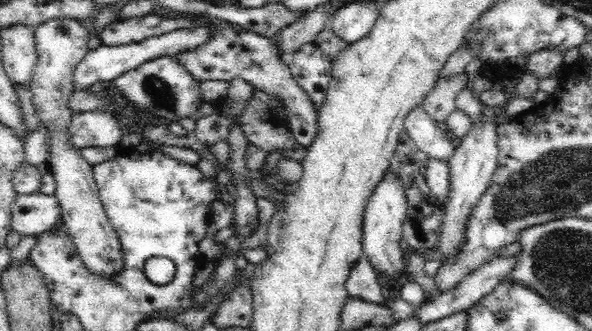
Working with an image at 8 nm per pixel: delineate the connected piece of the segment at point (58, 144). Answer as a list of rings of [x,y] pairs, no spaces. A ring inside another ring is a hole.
[[[52,19],[33,29],[36,43],[37,63],[28,90],[31,92],[33,110],[40,126],[47,131],[46,166],[54,182],[53,197],[57,199],[62,212],[62,223],[71,239],[74,252],[81,259],[91,275],[99,279],[120,276],[125,268],[123,249],[115,227],[104,211],[95,184],[93,165],[85,161],[81,149],[71,141],[70,127],[73,120],[71,96],[75,90],[74,71],[82,64],[88,48],[90,32],[78,21]]]

